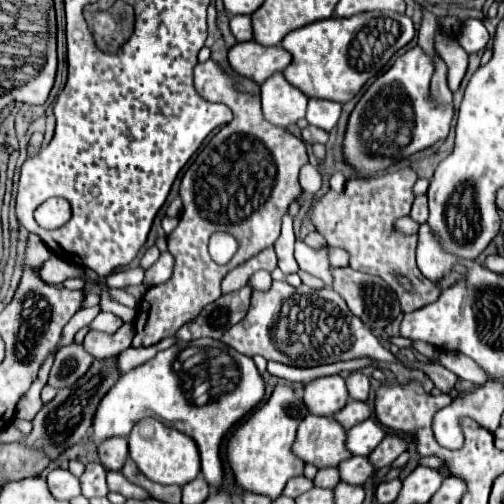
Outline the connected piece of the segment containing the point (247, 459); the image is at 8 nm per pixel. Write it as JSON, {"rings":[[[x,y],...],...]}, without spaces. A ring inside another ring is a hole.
{"rings":[[[276,385],[270,399],[256,407],[226,441],[226,459],[234,473],[234,483],[244,491],[276,499],[290,477],[302,475],[304,461],[300,459],[300,467],[296,467],[298,459],[292,455],[290,447],[294,443],[298,423],[306,415],[308,409],[304,409],[304,401],[298,399],[290,387]]]}

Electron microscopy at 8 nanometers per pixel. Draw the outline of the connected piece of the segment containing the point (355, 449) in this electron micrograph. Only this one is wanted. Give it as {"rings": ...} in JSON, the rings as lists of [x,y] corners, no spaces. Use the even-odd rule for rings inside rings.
{"rings":[[[366,419],[364,423],[358,423],[356,427],[346,431],[346,449],[352,455],[368,455],[382,439],[384,439],[384,429],[376,419]]]}

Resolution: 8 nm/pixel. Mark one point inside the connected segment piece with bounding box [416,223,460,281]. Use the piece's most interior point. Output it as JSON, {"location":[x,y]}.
{"location":[432,260]}

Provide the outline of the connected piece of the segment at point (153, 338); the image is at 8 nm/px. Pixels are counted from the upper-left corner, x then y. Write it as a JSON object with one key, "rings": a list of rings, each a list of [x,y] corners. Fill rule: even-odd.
{"rings":[[[208,59],[206,63],[198,63],[194,67],[194,89],[206,101],[228,105],[234,113],[234,119],[224,129],[220,129],[220,133],[212,137],[212,141],[196,155],[194,163],[188,167],[188,171],[182,177],[180,199],[184,209],[182,209],[178,227],[168,235],[168,251],[174,257],[174,273],[166,283],[150,287],[144,293],[134,319],[136,335],[134,335],[132,347],[150,347],[162,341],[164,337],[176,335],[176,331],[184,323],[192,321],[208,303],[214,303],[222,295],[220,283],[228,271],[246,263],[248,259],[258,255],[262,249],[276,243],[276,239],[280,237],[282,215],[286,213],[292,201],[300,199],[300,193],[302,193],[302,187],[298,183],[298,171],[304,163],[308,163],[306,145],[302,139],[294,137],[290,131],[276,127],[262,117],[260,97],[236,91],[232,87],[232,81],[220,71],[220,67],[212,59]],[[218,231],[230,233],[238,241],[238,251],[226,265],[214,263],[208,253],[208,237]]]}

